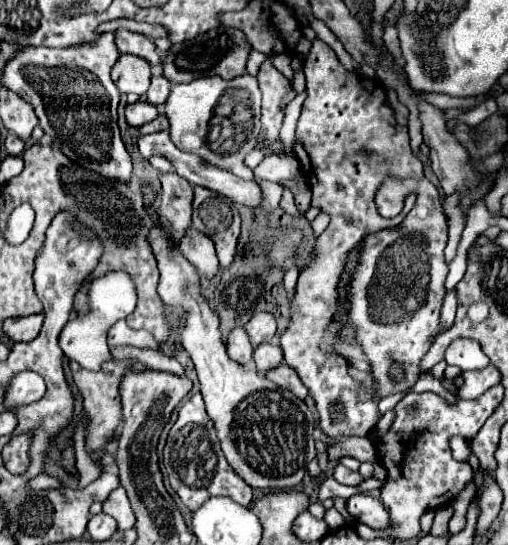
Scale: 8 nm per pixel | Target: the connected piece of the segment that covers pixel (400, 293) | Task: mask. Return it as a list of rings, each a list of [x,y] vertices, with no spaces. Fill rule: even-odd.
[[[388,178],[386,186],[382,186],[382,190],[378,190],[376,204],[378,206],[392,206],[394,196],[400,196],[400,194],[416,194],[418,198],[416,198],[414,208],[404,218],[404,222],[398,224],[396,228],[380,230],[378,234],[372,234],[370,238],[366,238],[364,250],[360,256],[360,264],[356,268],[356,274],[352,276],[350,286],[348,286],[350,308],[348,308],[348,316],[346,316],[346,326],[350,326],[354,330],[354,340],[362,346],[364,354],[374,364],[372,374],[374,374],[374,382],[380,386],[378,388],[380,396],[404,392],[406,388],[410,388],[418,380],[418,376],[420,376],[418,362],[430,350],[432,336],[440,332],[440,306],[444,300],[444,280],[448,274],[448,266],[444,262],[448,224],[446,224],[446,216],[442,210],[438,188],[428,178],[422,178],[418,182]],[[392,362],[402,366],[404,378],[400,382],[392,382],[392,378],[390,378]]]

